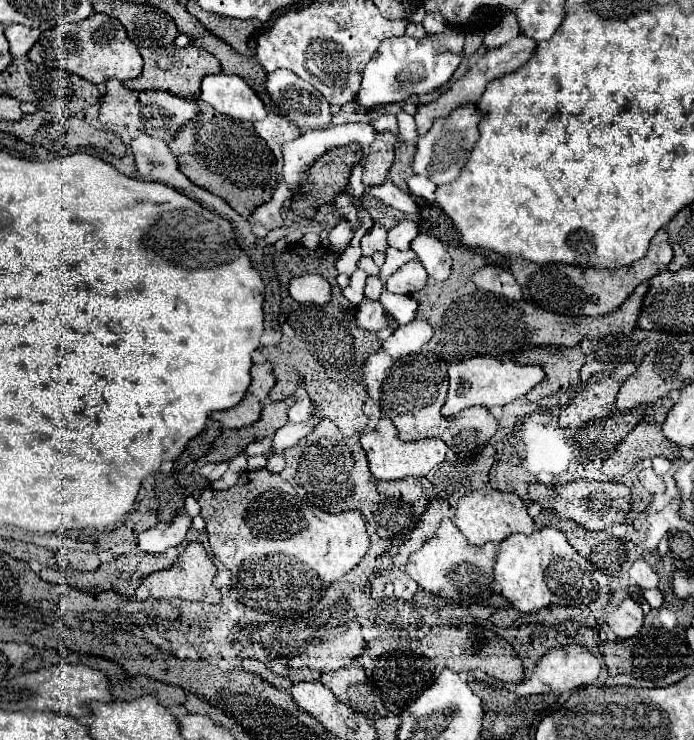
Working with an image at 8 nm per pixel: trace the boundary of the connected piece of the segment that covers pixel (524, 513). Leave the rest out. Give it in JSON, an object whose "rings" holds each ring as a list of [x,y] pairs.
{"rings":[[[483,489],[483,493],[469,493],[459,499],[455,509],[453,523],[459,531],[467,537],[471,545],[483,545],[489,541],[503,541],[513,533],[531,535],[535,529],[535,521],[529,515],[525,501],[511,491],[497,491],[497,489]]]}

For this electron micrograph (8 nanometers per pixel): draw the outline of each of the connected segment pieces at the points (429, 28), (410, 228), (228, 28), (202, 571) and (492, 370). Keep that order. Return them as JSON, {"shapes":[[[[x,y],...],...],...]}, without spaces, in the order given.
{"shapes":[[[[429,11],[425,15],[425,19],[423,19],[423,27],[425,27],[427,33],[443,33],[443,29],[447,27],[447,21],[445,21],[445,17],[441,13]]],[[[405,219],[405,221],[401,221],[397,227],[393,227],[389,231],[389,237],[387,239],[389,239],[389,245],[391,247],[395,247],[399,251],[407,251],[409,249],[409,243],[415,239],[417,233],[419,233],[419,227],[413,221]]],[[[195,1],[187,3],[187,11],[193,17],[197,17],[201,21],[201,25],[207,27],[207,31],[211,31],[215,37],[227,41],[227,45],[231,45],[237,53],[247,51],[249,35],[257,29],[257,25],[261,25],[261,21],[257,21],[257,19],[229,19],[229,17],[219,17],[217,13],[207,13],[207,11],[199,9],[199,5],[195,5]]],[[[191,541],[183,553],[179,555],[179,559],[165,571],[157,571],[151,573],[149,577],[145,577],[145,587],[149,589],[149,593],[157,599],[185,599],[185,601],[207,601],[207,603],[217,603],[217,589],[213,585],[213,577],[215,577],[215,563],[211,561],[211,557],[207,555],[205,547],[199,541]]],[[[469,357],[467,361],[459,361],[451,365],[453,369],[447,369],[447,377],[451,381],[447,401],[441,409],[443,417],[451,417],[467,407],[483,405],[483,407],[497,407],[513,403],[515,399],[523,397],[529,389],[533,389],[537,383],[541,383],[543,369],[541,367],[523,367],[513,361],[499,361],[493,357]]]]}

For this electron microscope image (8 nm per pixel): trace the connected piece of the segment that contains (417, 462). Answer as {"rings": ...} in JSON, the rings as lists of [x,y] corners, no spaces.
{"rings":[[[389,419],[379,421],[379,425],[373,431],[363,433],[361,445],[367,453],[371,473],[381,481],[393,481],[393,479],[405,479],[405,477],[423,477],[435,465],[439,465],[439,461],[443,461],[447,455],[447,445],[441,439],[427,438],[421,439],[421,441],[411,441],[411,443],[399,441],[397,431]]]}

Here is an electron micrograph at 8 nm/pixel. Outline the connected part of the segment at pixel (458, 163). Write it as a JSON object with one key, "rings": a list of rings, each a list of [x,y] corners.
{"rings":[[[475,105],[455,109],[449,115],[449,119],[437,119],[433,123],[433,129],[427,135],[423,135],[417,143],[417,153],[413,159],[413,171],[417,175],[429,177],[431,181],[435,181],[435,185],[451,183],[461,173],[475,141],[479,139],[479,131],[477,131],[479,119],[481,119],[481,113],[477,111]]]}

